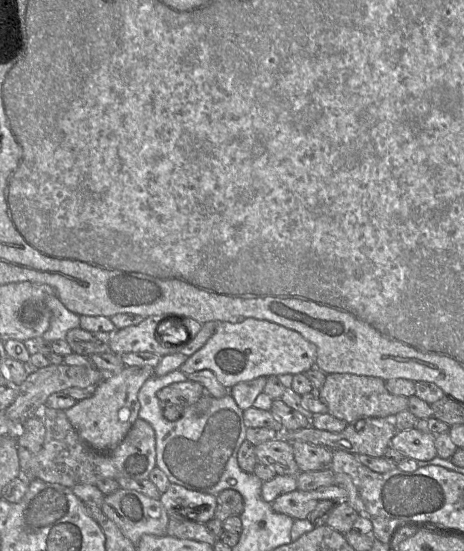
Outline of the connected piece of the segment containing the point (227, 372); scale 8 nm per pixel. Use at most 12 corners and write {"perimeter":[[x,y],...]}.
{"perimeter":[[256,318],[218,322],[179,368],[226,387],[306,373],[316,346]]}

